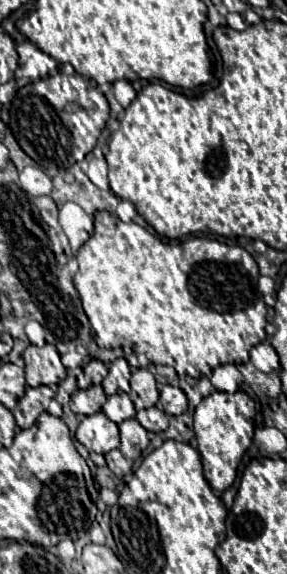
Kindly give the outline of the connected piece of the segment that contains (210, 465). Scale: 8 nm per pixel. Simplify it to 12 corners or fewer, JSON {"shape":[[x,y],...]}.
{"shape":[[215,391],[197,405],[205,479],[225,491],[253,439],[255,401]]}

